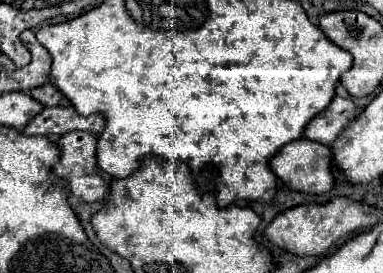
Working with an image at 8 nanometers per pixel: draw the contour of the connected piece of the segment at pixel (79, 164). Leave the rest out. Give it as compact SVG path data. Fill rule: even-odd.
M72 131L56 143L60 147L60 161L52 167L54 177L66 181L74 197L82 201L102 201L108 195L108 181L96 171L96 137Z

